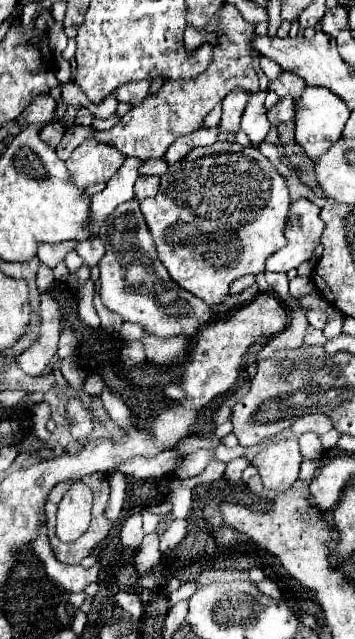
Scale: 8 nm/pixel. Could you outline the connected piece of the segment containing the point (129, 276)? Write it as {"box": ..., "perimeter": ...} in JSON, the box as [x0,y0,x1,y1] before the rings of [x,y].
{"box":[98,199,214,337],"perimeter":[[[136,199],[126,201],[112,215],[108,215],[104,225],[100,227],[98,237],[106,247],[106,255],[98,263],[100,297],[102,303],[110,311],[118,313],[124,321],[140,323],[148,333],[160,337],[194,337],[194,333],[198,333],[198,329],[202,329],[214,317],[204,301],[184,291],[170,279],[166,267],[156,255],[152,233],[140,213]]]}

